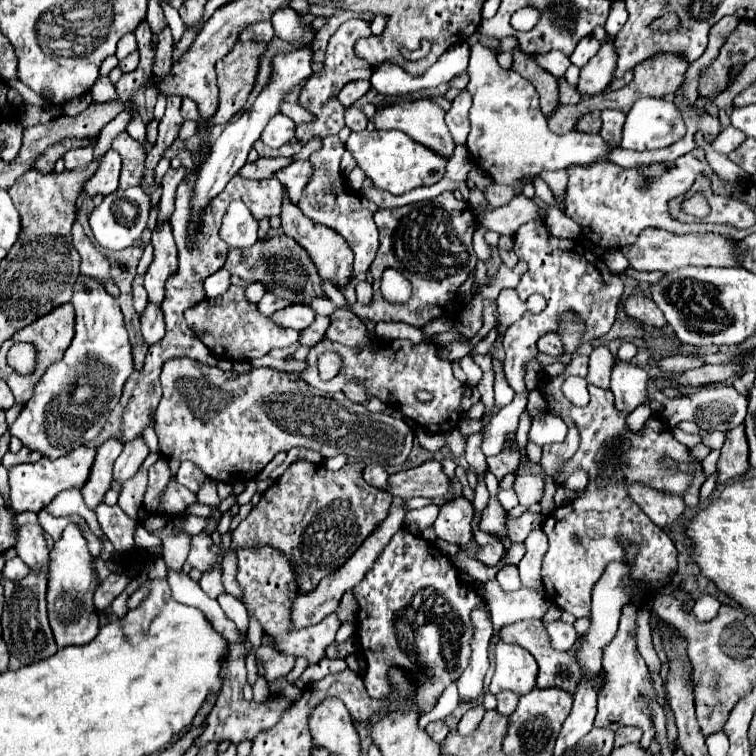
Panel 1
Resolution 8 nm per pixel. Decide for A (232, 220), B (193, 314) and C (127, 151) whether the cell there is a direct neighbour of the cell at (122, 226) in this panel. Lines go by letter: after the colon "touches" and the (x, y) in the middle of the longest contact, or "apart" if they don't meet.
A: apart
B: apart
C: touches (129, 187)

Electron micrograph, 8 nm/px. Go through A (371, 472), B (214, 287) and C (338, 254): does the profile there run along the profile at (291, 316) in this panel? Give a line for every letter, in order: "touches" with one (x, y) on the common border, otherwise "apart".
A: apart
B: apart
C: apart

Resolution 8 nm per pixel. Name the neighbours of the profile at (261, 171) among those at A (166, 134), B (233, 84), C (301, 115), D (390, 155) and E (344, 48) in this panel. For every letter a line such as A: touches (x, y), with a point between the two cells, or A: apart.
A: apart
B: apart
C: apart
D: apart
E: touches (276, 156)

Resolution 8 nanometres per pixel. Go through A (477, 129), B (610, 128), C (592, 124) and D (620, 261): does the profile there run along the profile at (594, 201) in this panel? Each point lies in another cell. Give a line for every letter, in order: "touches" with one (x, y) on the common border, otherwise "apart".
A: touches (585, 164)
B: apart
C: apart
D: touches (612, 249)

